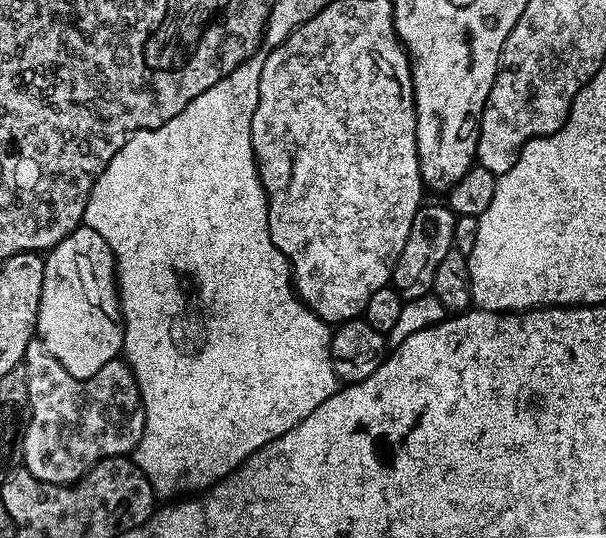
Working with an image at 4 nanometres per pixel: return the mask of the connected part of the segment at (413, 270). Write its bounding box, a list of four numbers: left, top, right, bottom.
[392,203,457,302]

